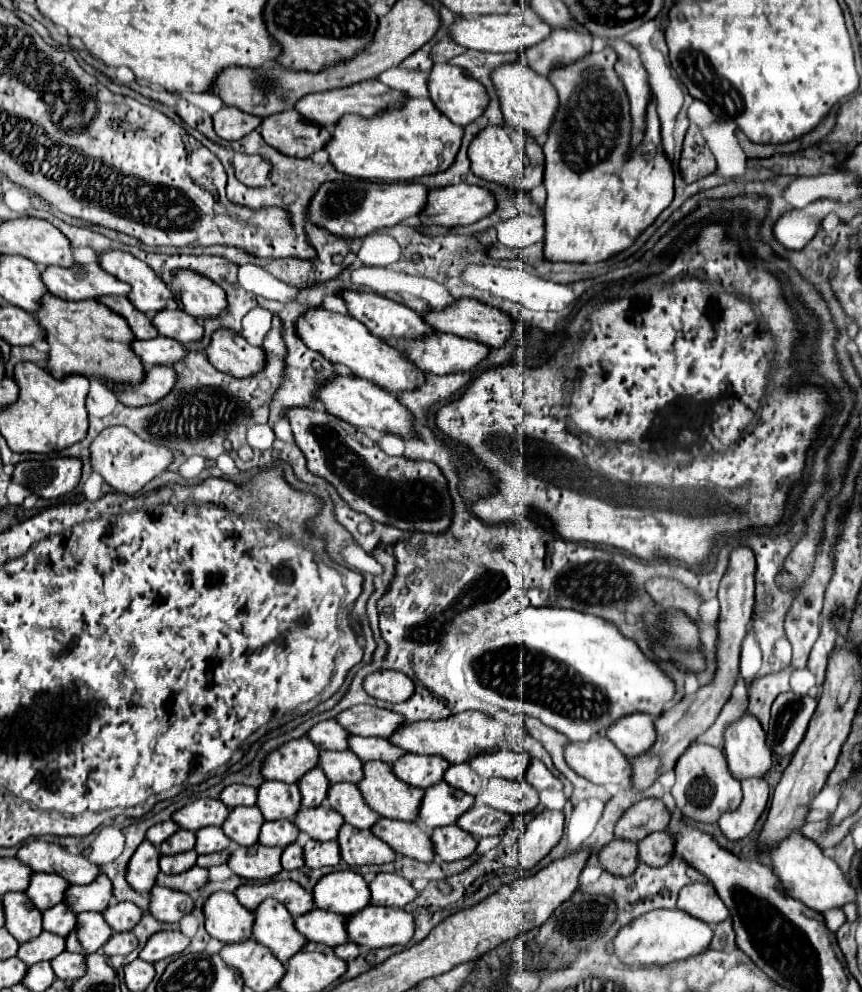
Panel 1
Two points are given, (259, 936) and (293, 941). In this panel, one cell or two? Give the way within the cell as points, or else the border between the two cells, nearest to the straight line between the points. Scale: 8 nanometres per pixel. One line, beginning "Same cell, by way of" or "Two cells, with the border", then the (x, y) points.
Same cell, by way of (292, 936)

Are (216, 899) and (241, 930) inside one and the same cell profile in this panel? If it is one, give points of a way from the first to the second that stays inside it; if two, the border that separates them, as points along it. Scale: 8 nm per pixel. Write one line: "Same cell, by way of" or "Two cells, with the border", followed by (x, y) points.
Same cell, by way of (218, 913), (237, 928)

